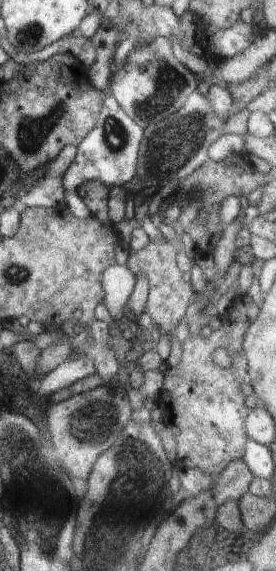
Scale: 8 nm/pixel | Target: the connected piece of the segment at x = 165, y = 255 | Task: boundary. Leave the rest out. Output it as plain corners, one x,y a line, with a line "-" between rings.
160,240
158,242
150,242
147,246
144,246
140,251
131,252
127,261
127,268
136,276
140,272
144,272
147,275
149,283
147,304
145,312
147,312
152,320
154,326
160,329
161,334
166,333
168,336
173,335
170,330
178,324
178,320
184,316
186,312
186,306
194,294
186,290
186,282
180,282
180,270
176,268
176,248
172,246
170,242
166,240

